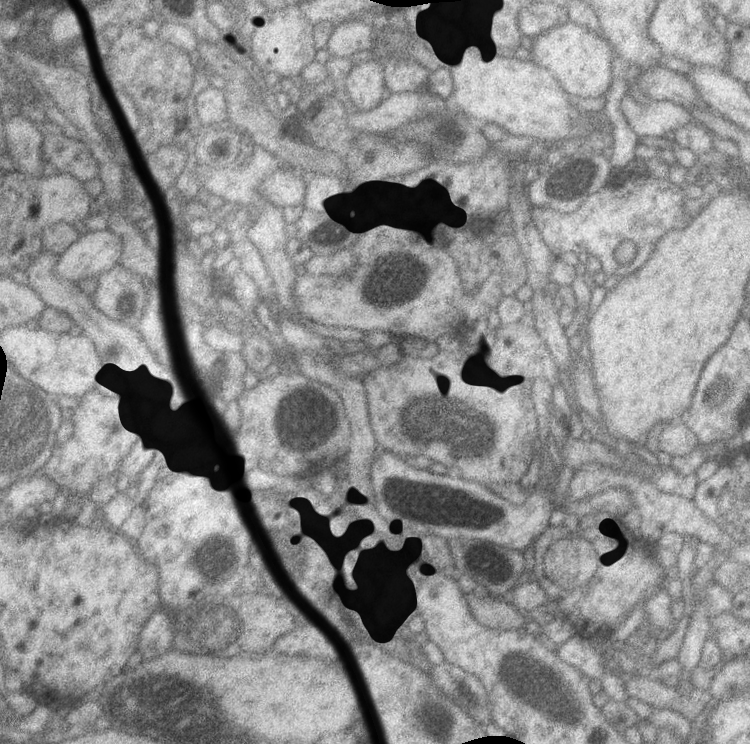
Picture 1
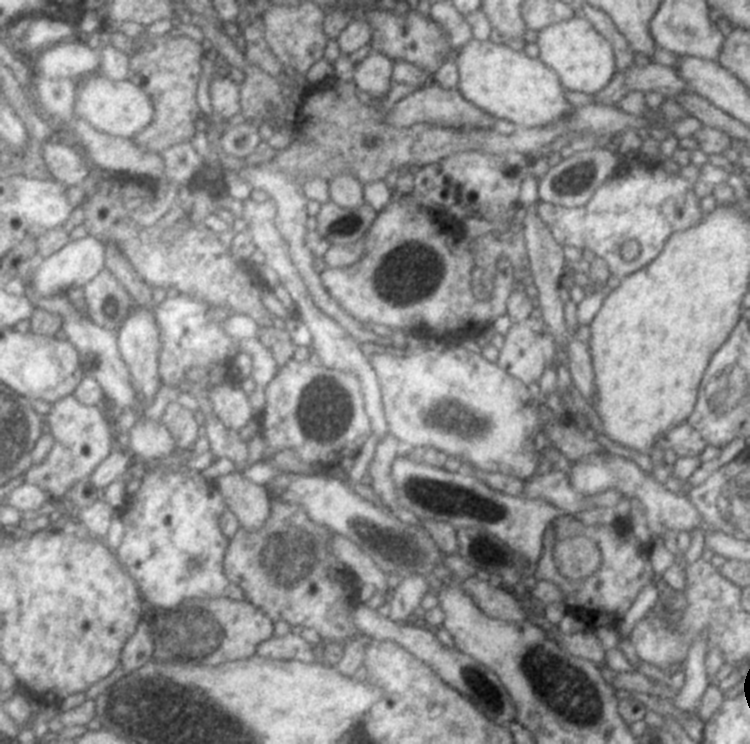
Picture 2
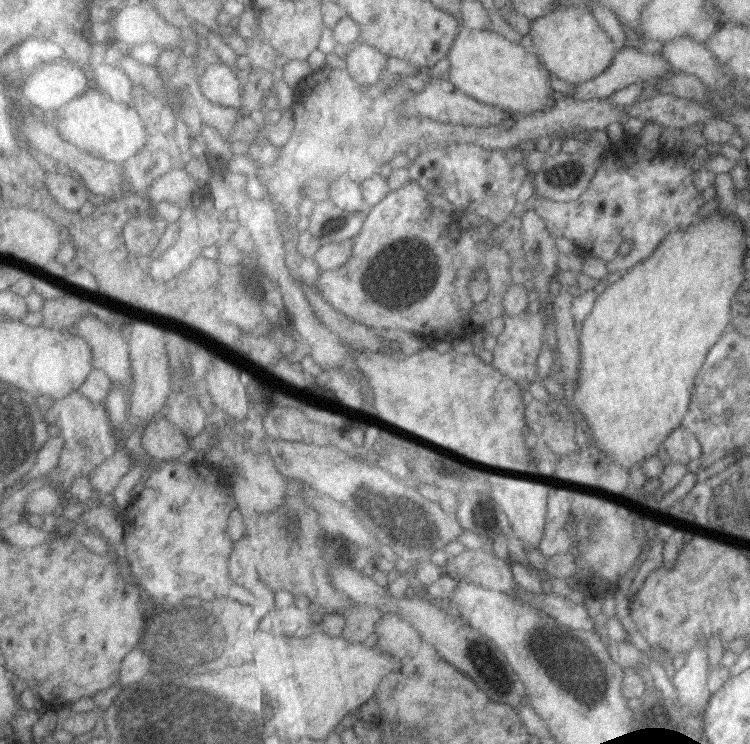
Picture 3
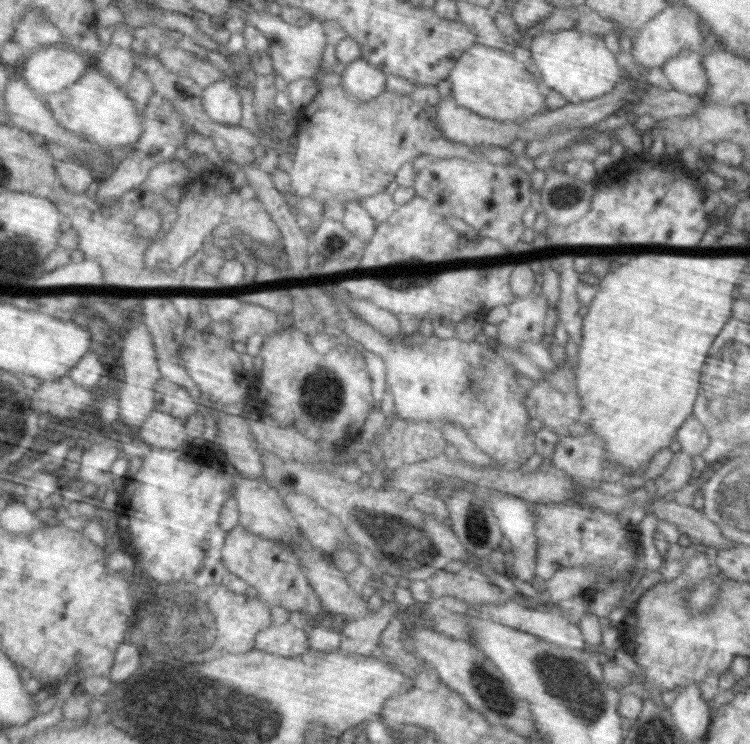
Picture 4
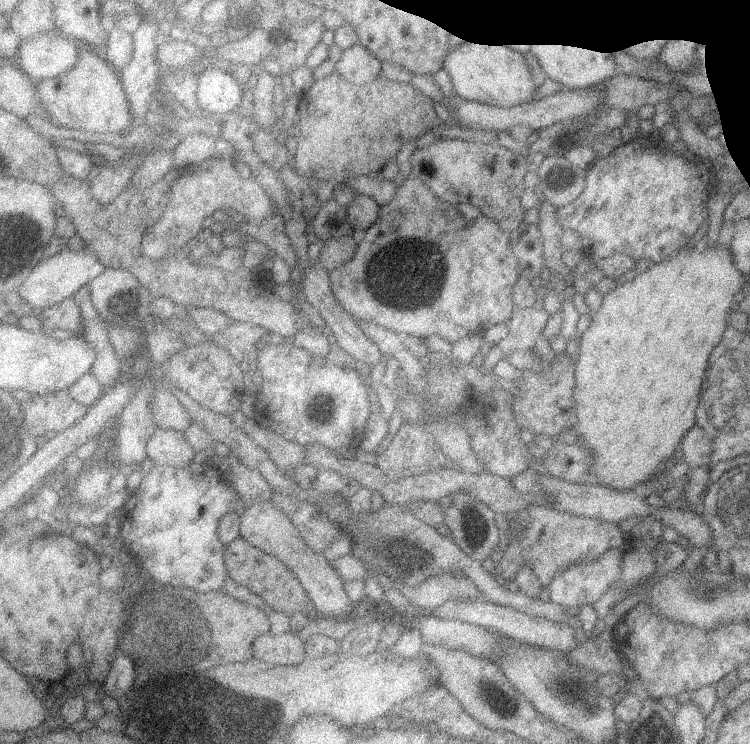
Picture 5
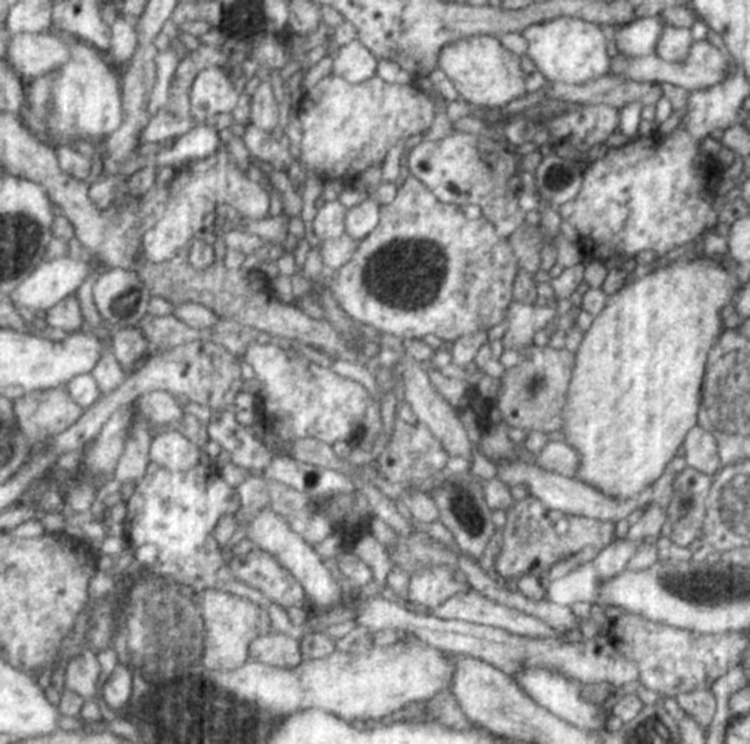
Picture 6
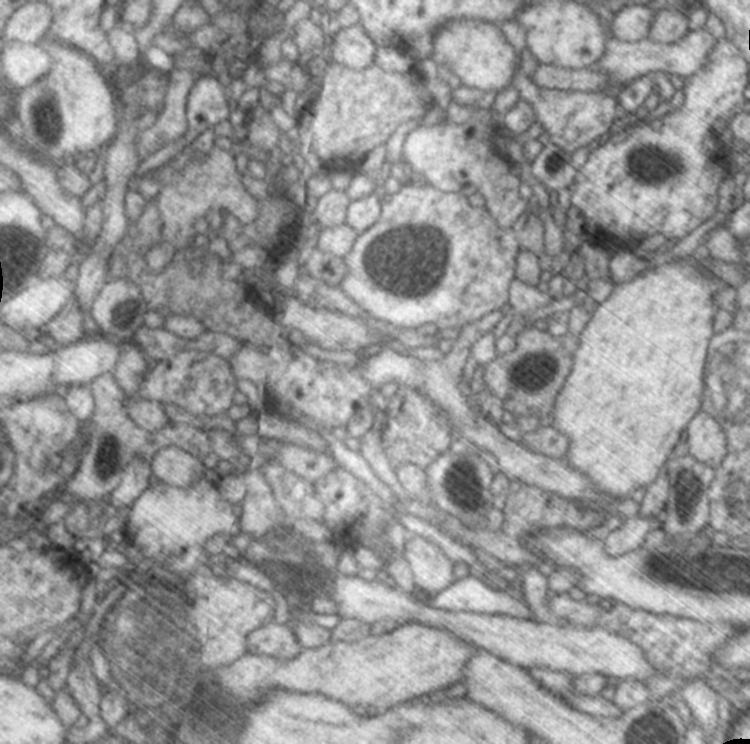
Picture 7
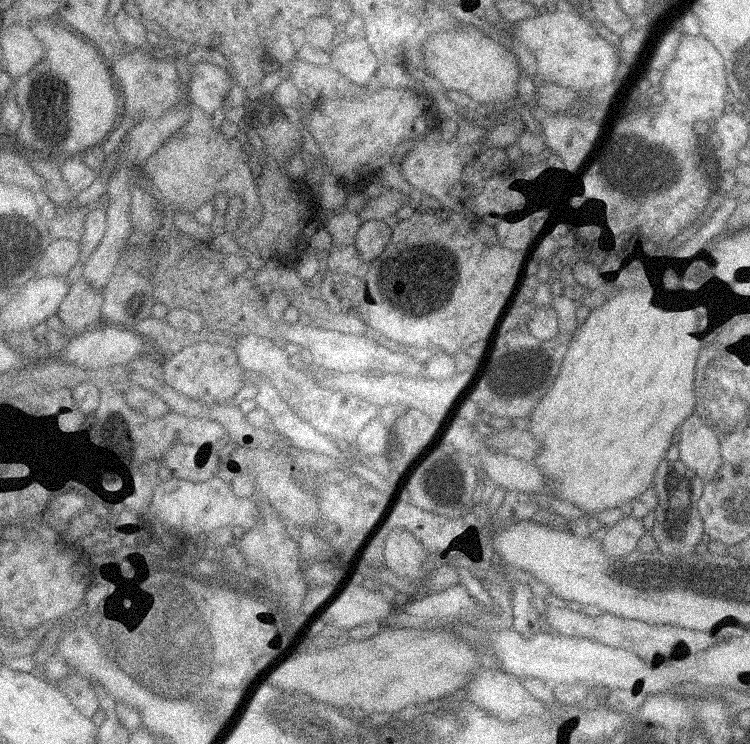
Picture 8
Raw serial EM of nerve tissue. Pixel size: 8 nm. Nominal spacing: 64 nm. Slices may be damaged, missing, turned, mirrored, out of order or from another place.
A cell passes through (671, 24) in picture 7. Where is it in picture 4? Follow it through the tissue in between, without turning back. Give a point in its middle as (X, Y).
(685, 73)

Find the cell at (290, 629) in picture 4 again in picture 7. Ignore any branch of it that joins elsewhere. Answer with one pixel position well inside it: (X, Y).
(277, 641)

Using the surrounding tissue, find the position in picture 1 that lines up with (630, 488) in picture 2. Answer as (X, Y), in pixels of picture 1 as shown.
(626, 490)

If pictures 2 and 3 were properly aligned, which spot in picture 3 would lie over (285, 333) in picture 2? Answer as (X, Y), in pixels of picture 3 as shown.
(275, 341)

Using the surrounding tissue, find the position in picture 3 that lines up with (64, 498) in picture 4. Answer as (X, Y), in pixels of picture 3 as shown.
(70, 513)

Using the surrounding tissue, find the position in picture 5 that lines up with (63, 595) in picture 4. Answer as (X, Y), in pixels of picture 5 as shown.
(63, 603)

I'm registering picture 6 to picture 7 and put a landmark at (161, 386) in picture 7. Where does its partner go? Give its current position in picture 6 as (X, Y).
(163, 374)

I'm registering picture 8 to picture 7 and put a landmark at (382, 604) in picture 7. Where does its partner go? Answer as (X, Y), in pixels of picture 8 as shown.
(367, 608)

